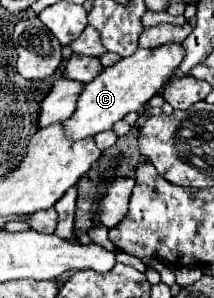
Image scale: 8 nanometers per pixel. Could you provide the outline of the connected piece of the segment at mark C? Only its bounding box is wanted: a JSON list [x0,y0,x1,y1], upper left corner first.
[63,44,183,140]

